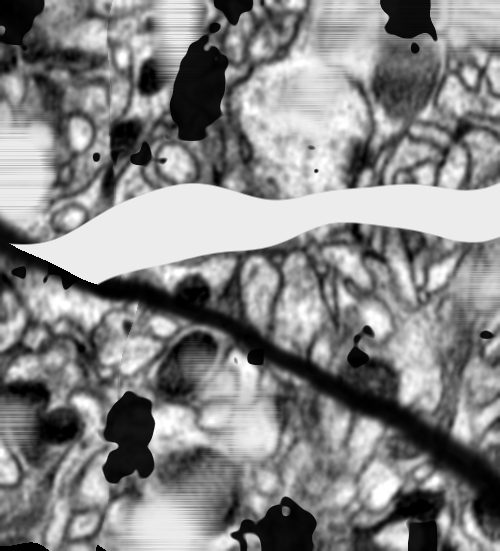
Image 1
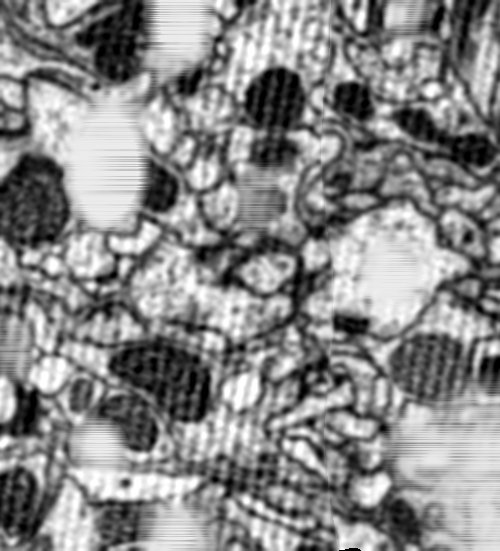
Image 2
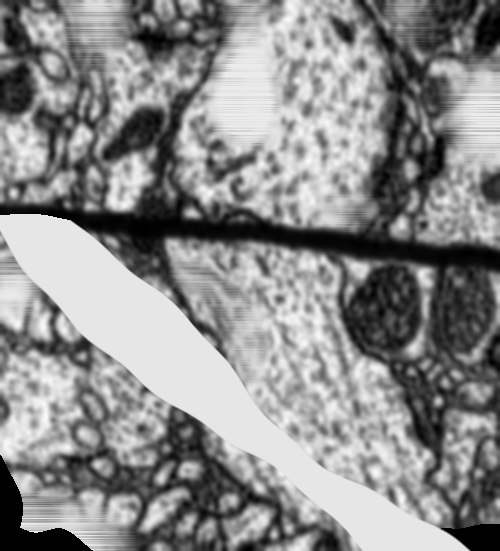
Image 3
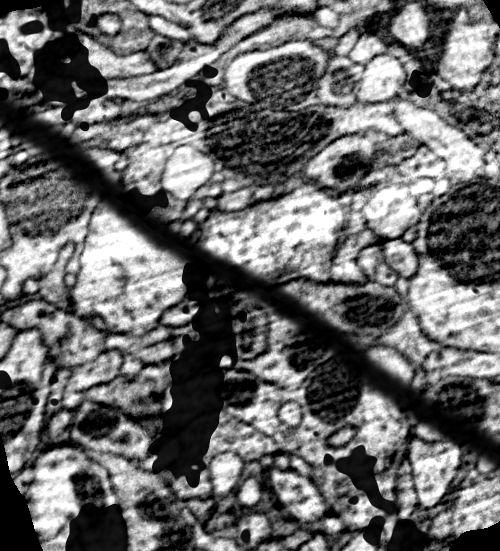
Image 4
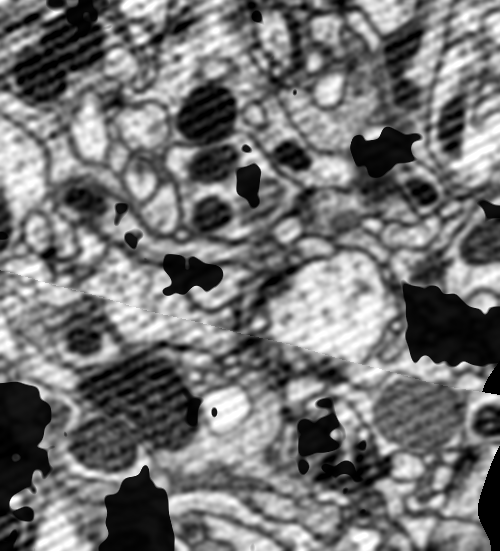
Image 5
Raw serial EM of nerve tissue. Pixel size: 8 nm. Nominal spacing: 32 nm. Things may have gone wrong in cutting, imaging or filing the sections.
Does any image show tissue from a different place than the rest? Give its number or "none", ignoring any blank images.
3

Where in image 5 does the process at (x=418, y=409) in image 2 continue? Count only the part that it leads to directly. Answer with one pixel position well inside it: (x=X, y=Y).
(x=405, y=467)

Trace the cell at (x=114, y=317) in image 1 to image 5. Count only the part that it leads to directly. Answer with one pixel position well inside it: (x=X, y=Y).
(x=143, y=127)

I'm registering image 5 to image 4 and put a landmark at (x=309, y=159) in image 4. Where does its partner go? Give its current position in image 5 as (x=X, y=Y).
(x=114, y=365)

